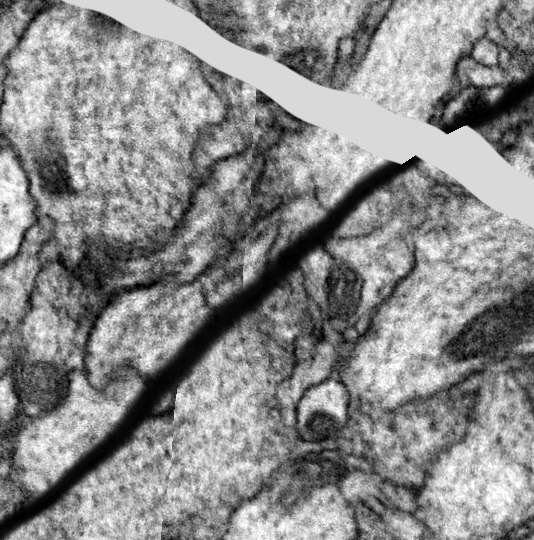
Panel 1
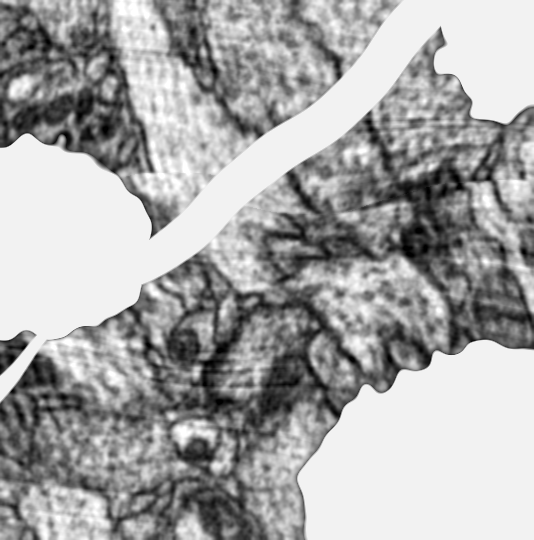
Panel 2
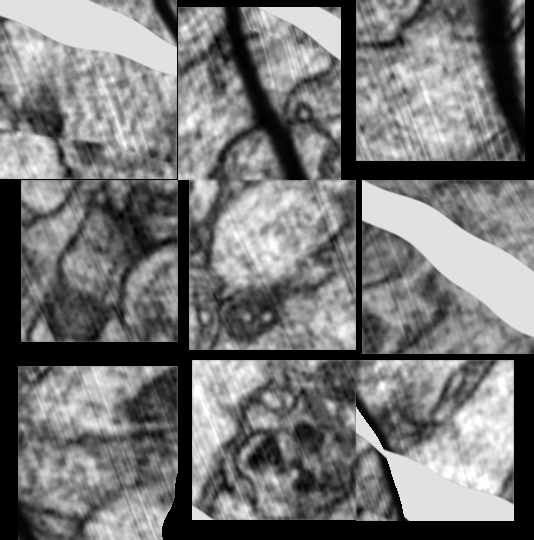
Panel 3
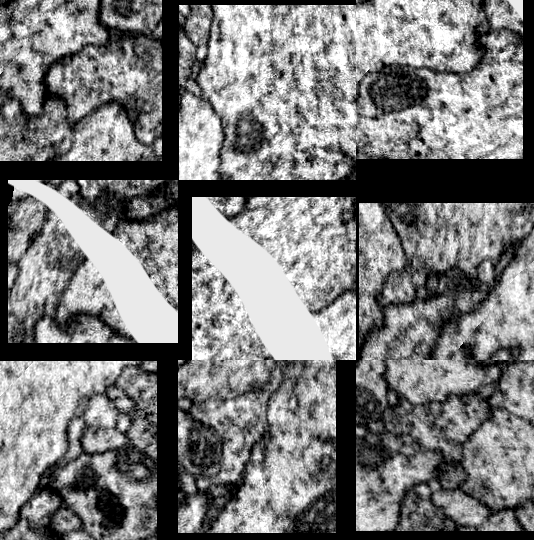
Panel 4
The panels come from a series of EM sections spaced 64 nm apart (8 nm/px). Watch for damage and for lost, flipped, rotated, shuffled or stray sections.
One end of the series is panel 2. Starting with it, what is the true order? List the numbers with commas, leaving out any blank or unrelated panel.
2, 3, 1, 4

